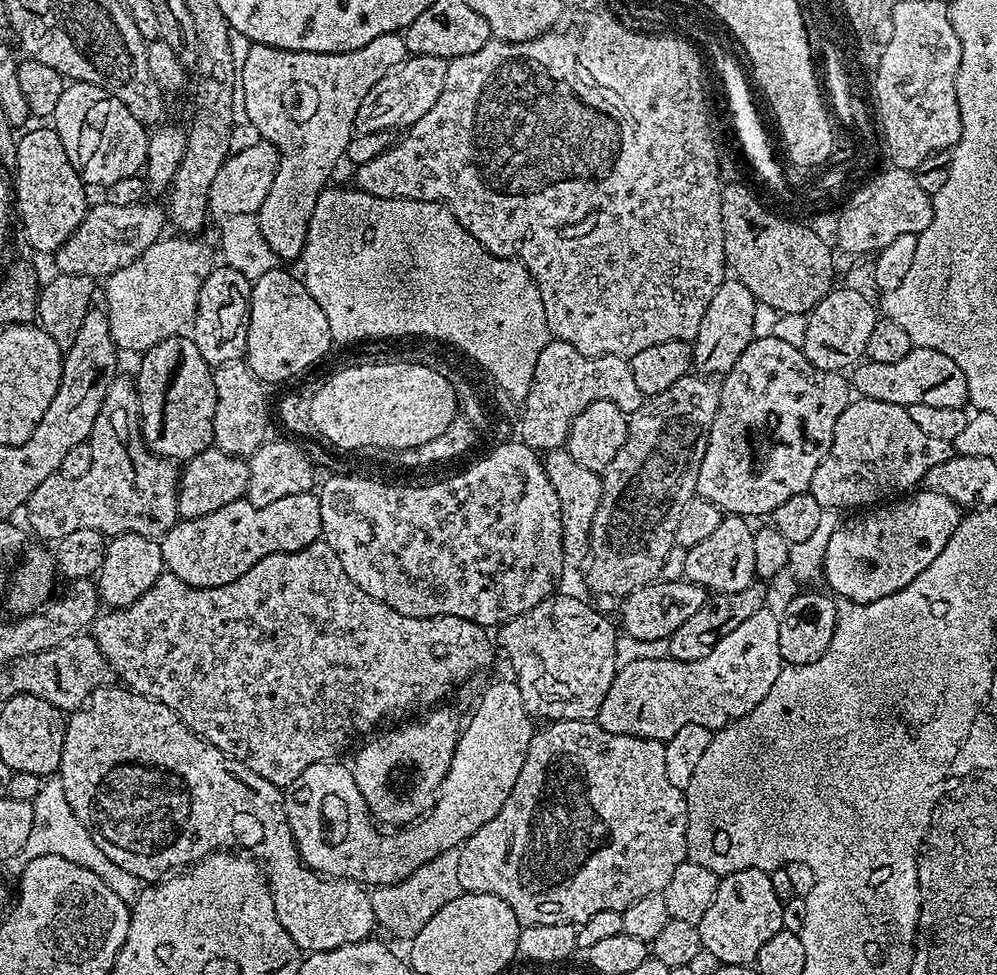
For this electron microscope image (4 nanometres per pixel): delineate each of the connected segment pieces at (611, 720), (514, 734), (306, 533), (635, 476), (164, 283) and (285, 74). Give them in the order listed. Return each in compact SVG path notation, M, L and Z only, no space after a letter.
M765 606L753 614L749 620L742 622L738 630L726 634L714 650L706 658L698 658L694 662L665 658L643 659L628 666L617 667L616 677L602 702L600 712L595 718L602 730L610 730L610 734L626 734L638 738L650 738L667 742L682 730L682 726L697 724L710 729L724 728L732 721L750 714L766 694L770 694L770 686L774 686L774 678L778 678L782 667L778 650L779 615L771 607Z
M507 679L494 681L481 694L476 704L476 713L459 733L452 765L440 784L430 811L411 826L397 831L400 832L397 836L379 832L384 830L374 823L374 817L368 811L368 804L358 790L358 782L352 777L352 769L347 763L340 764L344 762L334 759L306 766L306 770L302 770L302 774L289 783L284 792L286 818L290 822L290 830L296 839L296 849L300 851L304 867L325 876L356 880L365 886L394 884L414 874L420 866L443 852L459 849L479 828L486 826L486 822L490 822L490 818L502 810L510 790L514 790L514 782L518 782L518 774L522 770L522 762L526 758L526 750L534 731L533 717L529 716L522 702L522 694L515 679Z
M310 491L278 498L278 502L270 502L270 506L261 508L255 508L246 498L235 500L230 502L230 506L222 506L222 510L214 510L214 514L202 514L202 518L177 519L176 525L160 540L160 549L167 571L173 572L190 586L213 588L226 586L226 582L234 582L234 578L242 578L242 574L246 574L254 562L262 562L262 558L270 554L297 552L308 548L321 536L322 506L319 495Z
M689 374L678 378L678 382L674 382L674 386L670 386L670 390L662 390L662 394L647 397L644 404L638 406L638 410L634 410L628 416L626 442L622 442L622 450L618 450L618 454L614 454L614 462L610 462L610 466L606 466L606 470L602 473L602 498L598 502L594 522L590 526L590 555L586 560L588 573L584 576L590 591L597 592L600 596L626 598L634 590L645 588L647 584L661 579L663 572L660 571L663 570L664 563L667 562L672 548L677 547L676 531L678 530L678 522L682 519L682 510L686 510L686 506L691 502L692 497L697 495L698 470L702 470L702 458L706 458L706 442L710 442L710 426L714 426L714 418L718 414L719 405L720 384L715 379L706 376Z
M161 238L154 242L154 246L150 246L150 250L146 250L146 254L142 254L134 262L130 262L130 266L126 266L122 270L118 270L112 276L107 277L108 284L108 308L106 307L106 315L108 317L108 325L112 334L112 340L115 341L117 349L128 352L136 352L135 354L143 354L149 348L153 348L158 342L162 342L171 336L181 335L196 319L196 308L200 304L200 291L204 285L204 280L211 274L214 261L212 261L212 252L214 256L214 248L208 244L203 244L200 238L176 238L180 240L168 240L169 238Z
M391 32L349 52L299 52L265 44L252 44L249 49L245 56L243 53L238 64L238 92L242 97L242 112L244 104L249 122L260 131L259 139L267 140L280 152L280 166L276 171L274 186L270 186L270 194L266 194L266 202L262 202L255 218L260 223L262 238L270 242L270 250L274 250L277 258L281 261L299 261L304 255L304 243L314 206L324 189L329 187L331 180L328 179L336 163L345 159L348 144L352 141L358 106L362 106L362 98L370 94L370 89L381 78L386 78L390 70L408 59L406 42L401 33Z

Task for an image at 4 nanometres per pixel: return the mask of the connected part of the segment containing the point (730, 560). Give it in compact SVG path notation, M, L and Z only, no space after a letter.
M725 515L718 527L698 546L687 549L684 555L683 579L691 584L702 586L712 594L727 594L746 590L757 579L756 563L754 562L754 538L756 533L753 525L745 517Z

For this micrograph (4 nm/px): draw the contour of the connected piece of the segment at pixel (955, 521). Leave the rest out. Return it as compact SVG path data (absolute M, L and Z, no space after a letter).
M916 490L903 498L884 502L849 516L852 517L849 520L847 517L836 527L826 546L822 580L823 583L829 584L827 587L837 597L852 600L856 604L865 604L874 602L878 598L886 598L910 586L910 582L914 582L914 578L918 578L918 574L922 574L922 570L926 570L926 566L930 566L930 562L934 562L934 558L942 554L946 542L950 542L954 530L958 530L962 519L962 508L950 498L946 498L946 494Z

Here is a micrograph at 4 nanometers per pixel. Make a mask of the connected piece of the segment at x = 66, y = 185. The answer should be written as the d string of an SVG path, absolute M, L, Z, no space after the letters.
M29 127L23 137L17 139L17 164L14 169L14 208L24 222L24 232L28 244L36 252L54 254L72 237L74 230L82 222L85 212L90 207L90 199L84 191L84 179L74 170L70 158L66 158L66 149L62 147L62 138L58 138L55 127L32 128Z

